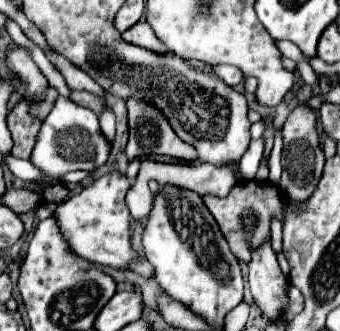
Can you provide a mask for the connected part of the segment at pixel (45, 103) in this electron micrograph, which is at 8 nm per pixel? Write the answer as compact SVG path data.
M49 88L47 90L47 96L33 106L33 114L37 114L39 120L45 120L45 114L49 114L49 110L51 110L51 106L55 102L55 96L57 96L57 90L55 88Z

